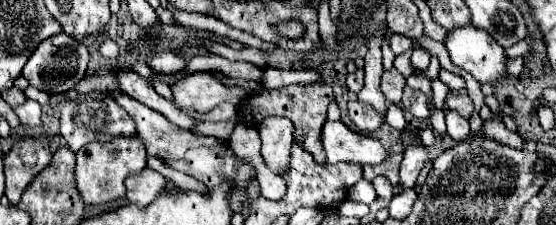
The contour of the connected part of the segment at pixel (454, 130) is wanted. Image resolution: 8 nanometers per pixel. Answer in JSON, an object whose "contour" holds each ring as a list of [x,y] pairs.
{"contour":[[[451,110],[447,112],[447,116],[445,116],[445,120],[447,120],[447,134],[453,138],[453,140],[465,140],[465,138],[469,137],[471,134],[470,124],[467,119],[464,119],[459,114],[453,114]]]}

